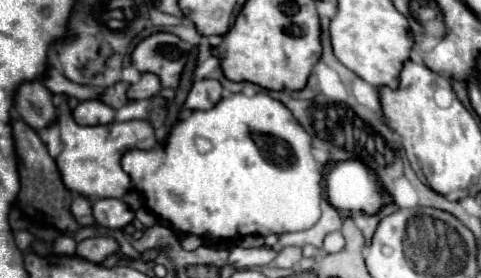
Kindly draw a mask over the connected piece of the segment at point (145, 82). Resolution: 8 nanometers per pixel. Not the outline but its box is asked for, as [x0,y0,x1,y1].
[126,73,160,101]

